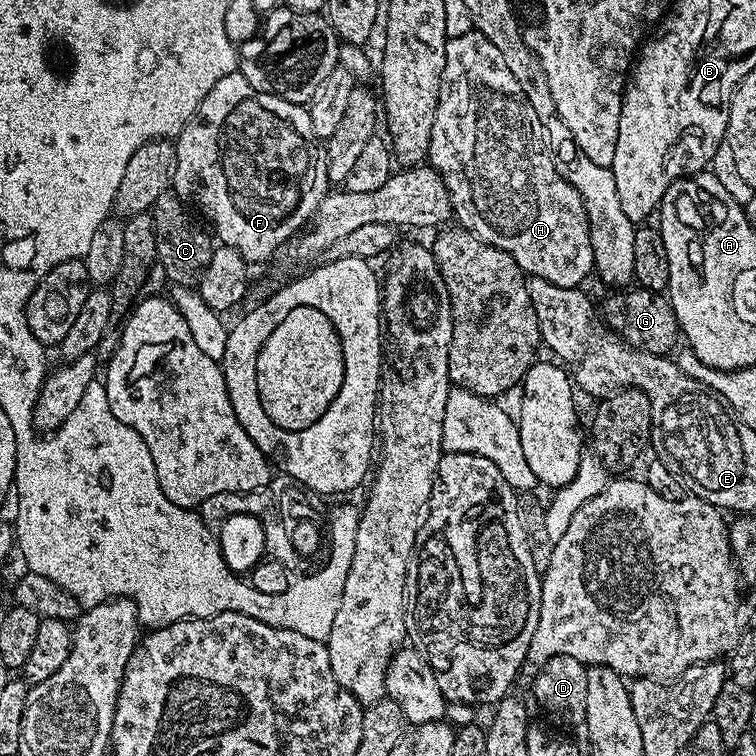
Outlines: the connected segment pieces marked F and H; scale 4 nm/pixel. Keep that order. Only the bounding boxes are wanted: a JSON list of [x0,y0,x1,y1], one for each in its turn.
[[171,70,330,266],[427,30,593,288]]

